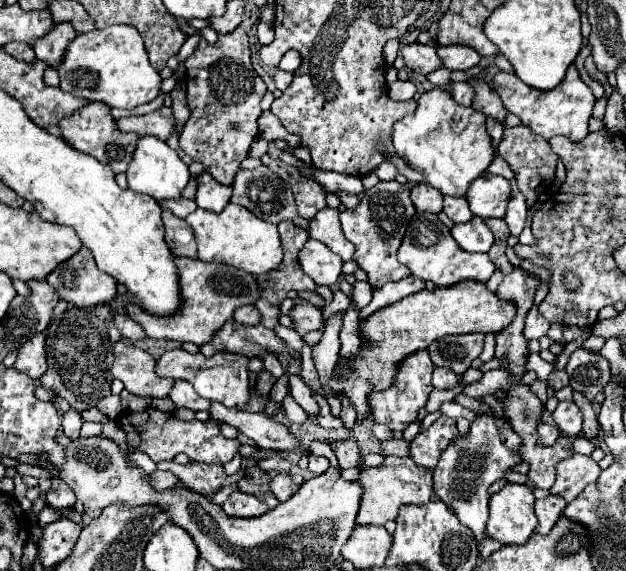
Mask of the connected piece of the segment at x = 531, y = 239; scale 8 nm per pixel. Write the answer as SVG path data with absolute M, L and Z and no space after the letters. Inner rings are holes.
M529 210L527 219L526 219L526 227L524 227L523 232L519 235L518 239L521 244L525 245L533 245L536 244L536 238L533 236L531 231L533 213Z

